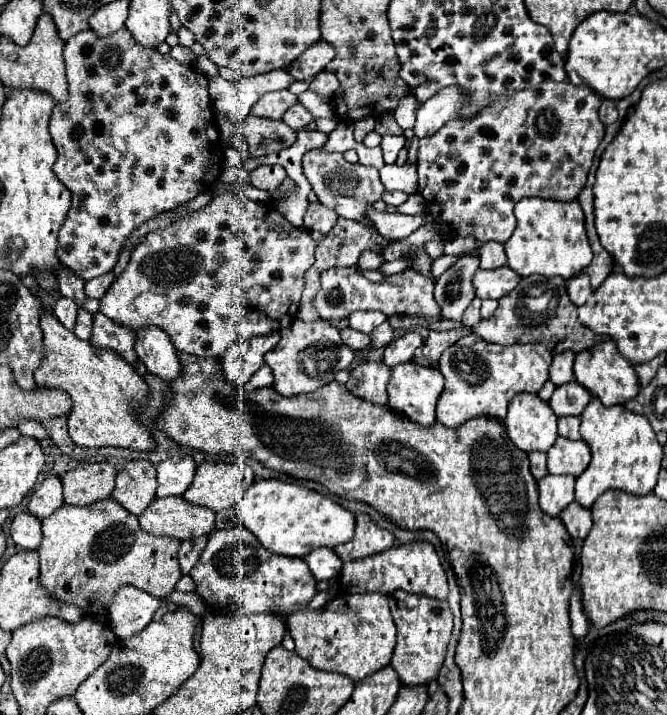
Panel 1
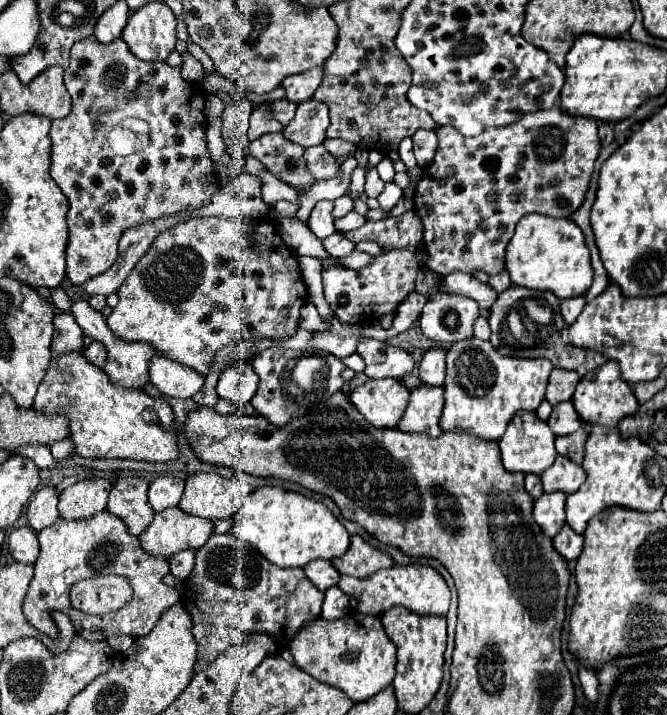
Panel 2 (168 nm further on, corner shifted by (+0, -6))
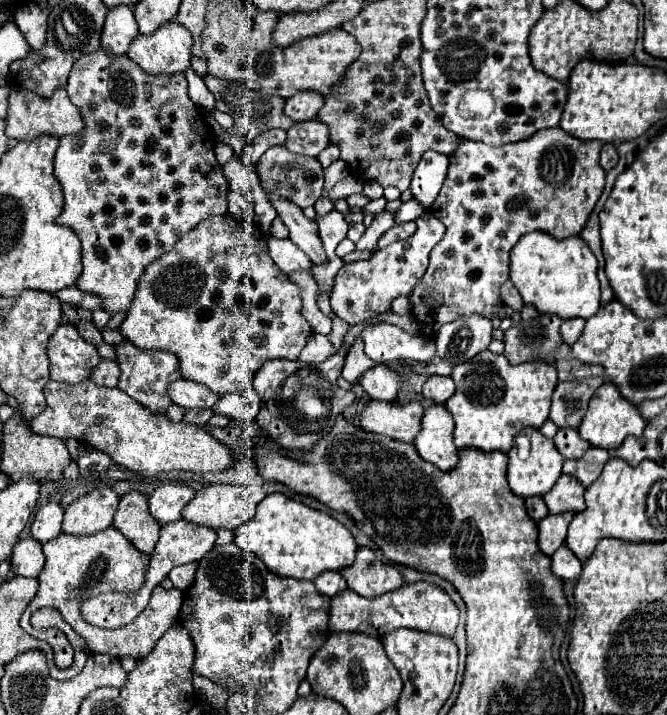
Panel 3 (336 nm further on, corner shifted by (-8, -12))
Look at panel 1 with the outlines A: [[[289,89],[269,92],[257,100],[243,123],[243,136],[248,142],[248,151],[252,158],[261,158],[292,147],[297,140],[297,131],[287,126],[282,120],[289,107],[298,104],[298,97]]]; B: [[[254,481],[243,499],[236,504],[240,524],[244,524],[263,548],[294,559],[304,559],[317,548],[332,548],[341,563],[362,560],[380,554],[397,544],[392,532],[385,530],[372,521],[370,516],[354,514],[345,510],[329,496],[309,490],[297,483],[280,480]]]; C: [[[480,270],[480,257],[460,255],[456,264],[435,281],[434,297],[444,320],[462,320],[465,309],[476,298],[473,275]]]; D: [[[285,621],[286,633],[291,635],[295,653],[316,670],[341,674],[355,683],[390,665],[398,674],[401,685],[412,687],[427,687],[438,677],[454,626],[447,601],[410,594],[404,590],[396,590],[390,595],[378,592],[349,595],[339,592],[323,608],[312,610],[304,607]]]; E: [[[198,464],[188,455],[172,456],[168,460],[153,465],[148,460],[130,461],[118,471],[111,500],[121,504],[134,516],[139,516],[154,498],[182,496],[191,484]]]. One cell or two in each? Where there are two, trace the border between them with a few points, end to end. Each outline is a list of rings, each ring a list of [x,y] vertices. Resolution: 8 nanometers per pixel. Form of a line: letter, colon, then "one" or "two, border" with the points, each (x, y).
A: two, border (250, 115), (266, 118), (281, 119)
B: two, border (356, 517), (354, 519), (353, 535), (344, 543), (333, 548)
C: one
D: two, border (388, 595), (389, 610), (395, 627), (395, 645), (390, 664)
E: two, border (156, 465), (155, 481), (156, 496)

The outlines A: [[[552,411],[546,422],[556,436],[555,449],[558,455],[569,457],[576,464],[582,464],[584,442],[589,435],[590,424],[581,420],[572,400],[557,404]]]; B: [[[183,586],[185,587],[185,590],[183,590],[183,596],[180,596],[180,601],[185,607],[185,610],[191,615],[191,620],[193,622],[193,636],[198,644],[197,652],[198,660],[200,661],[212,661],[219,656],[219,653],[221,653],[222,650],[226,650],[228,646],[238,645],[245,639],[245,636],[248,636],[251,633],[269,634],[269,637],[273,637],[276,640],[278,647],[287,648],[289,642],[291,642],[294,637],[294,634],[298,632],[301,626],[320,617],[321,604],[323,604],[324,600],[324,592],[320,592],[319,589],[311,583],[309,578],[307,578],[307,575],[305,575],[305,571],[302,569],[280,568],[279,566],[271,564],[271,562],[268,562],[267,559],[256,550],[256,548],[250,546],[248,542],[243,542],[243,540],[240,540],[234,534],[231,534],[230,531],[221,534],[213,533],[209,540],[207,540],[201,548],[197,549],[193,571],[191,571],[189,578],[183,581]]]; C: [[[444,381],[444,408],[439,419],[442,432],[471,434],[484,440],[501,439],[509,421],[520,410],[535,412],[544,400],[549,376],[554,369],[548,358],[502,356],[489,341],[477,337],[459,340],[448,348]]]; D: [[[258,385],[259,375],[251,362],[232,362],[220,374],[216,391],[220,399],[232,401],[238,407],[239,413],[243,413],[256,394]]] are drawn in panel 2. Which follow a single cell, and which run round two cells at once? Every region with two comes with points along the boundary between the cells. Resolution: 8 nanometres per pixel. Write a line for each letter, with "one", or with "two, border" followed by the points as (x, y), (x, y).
A: two, border (584, 425), (581, 425), (572, 433), (556, 436)
B: one
C: one
D: one

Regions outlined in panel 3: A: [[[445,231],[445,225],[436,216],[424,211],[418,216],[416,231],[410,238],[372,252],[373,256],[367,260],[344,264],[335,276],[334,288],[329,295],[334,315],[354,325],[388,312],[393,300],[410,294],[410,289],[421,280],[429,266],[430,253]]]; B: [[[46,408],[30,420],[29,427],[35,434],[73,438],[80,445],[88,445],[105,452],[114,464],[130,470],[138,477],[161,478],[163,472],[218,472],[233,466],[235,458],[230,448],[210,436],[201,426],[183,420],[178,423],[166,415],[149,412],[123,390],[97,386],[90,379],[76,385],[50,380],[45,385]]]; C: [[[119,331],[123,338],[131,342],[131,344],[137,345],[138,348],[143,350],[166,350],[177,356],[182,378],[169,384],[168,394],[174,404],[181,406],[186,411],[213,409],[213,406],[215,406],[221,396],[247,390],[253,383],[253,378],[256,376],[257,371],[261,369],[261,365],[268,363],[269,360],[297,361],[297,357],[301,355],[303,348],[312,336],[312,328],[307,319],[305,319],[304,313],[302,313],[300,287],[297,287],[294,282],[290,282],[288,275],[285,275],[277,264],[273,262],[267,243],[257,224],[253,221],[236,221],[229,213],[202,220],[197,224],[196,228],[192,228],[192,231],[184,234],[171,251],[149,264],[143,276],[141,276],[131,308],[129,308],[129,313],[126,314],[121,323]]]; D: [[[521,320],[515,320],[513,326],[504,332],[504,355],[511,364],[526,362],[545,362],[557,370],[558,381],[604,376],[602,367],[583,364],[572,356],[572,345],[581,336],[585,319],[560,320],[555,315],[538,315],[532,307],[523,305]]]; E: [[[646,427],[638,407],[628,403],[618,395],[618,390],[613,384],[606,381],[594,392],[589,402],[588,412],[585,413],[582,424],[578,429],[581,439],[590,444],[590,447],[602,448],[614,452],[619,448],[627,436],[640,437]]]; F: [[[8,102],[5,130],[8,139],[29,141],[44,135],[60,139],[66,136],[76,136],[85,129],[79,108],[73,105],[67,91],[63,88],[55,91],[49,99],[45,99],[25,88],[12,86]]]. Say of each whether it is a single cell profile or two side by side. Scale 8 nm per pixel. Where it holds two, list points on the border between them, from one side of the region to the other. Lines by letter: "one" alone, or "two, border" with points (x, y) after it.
A: one
B: one
C: two, border (182, 378), (196, 381), (206, 386), (219, 397)
D: two, border (562, 321), (559, 326), (560, 337), (571, 346)
E: one
F: one

